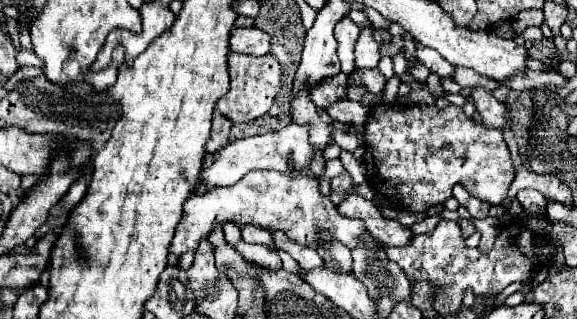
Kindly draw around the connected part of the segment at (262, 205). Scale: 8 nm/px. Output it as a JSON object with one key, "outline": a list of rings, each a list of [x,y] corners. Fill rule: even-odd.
{"outline":[[[256,170],[248,172],[242,180],[234,186],[226,188],[210,188],[206,194],[196,196],[192,194],[184,204],[182,224],[176,226],[176,234],[170,244],[170,252],[182,256],[188,250],[196,250],[200,238],[210,234],[210,226],[222,224],[226,220],[236,220],[242,224],[254,224],[262,228],[274,228],[286,232],[286,236],[298,244],[314,244],[314,248],[322,248],[324,242],[320,234],[328,232],[332,240],[354,250],[360,240],[368,234],[362,220],[344,218],[338,214],[336,206],[328,196],[320,192],[318,180],[308,174],[284,174],[284,172],[270,172],[270,170]]]}

